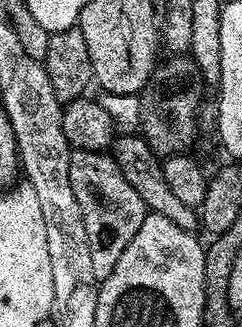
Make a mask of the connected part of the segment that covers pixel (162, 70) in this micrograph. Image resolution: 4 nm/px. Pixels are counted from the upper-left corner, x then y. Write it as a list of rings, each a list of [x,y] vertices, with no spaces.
[[[172,55],[167,58],[169,61],[165,63],[157,64],[151,78],[150,78],[150,90],[152,94],[149,95],[148,101],[143,102],[142,105],[142,136],[152,150],[158,155],[171,155],[173,153],[182,153],[191,150],[191,145],[196,141],[196,112],[200,109],[200,85],[202,86],[202,78],[199,73],[196,72],[196,64],[192,62],[191,56],[188,55]]]

